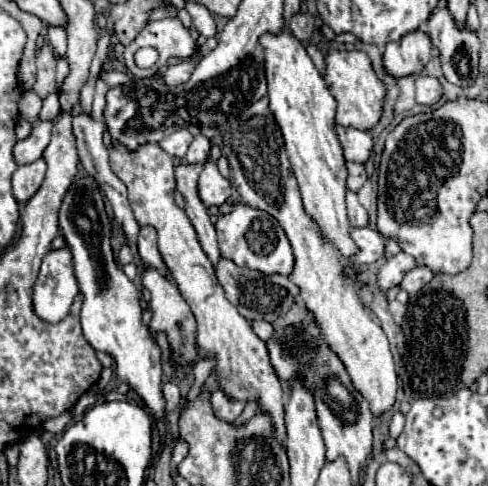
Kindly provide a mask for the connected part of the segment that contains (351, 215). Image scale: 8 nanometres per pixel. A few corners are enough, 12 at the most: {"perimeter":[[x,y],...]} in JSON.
{"perimeter":[[346,189],[346,209],[352,227],[366,227],[368,213],[356,193]]}

